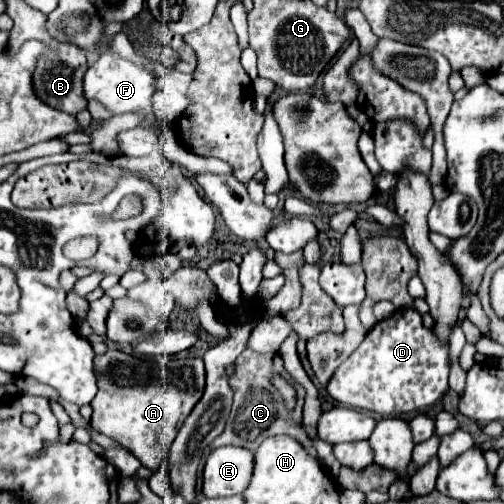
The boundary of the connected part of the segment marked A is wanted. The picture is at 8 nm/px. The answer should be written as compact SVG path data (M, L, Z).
M108 350L94 358L94 368L98 376L98 394L92 400L94 414L90 418L90 426L120 442L142 462L142 466L158 472L168 456L176 428L180 428L182 420L190 414L204 392L202 358L146 360L118 350Z

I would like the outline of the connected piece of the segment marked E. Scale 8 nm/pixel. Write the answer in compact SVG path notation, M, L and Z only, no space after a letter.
M220 446L210 452L202 476L202 494L206 498L242 494L250 484L254 454L240 446Z

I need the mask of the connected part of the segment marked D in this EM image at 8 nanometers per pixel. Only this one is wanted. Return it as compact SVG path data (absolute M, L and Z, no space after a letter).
M400 308L392 318L378 322L366 334L362 344L334 372L326 390L342 406L356 408L356 410L370 410L380 416L400 418L404 414L412 414L426 406L436 404L442 398L442 394L448 390L448 370L450 370L448 346L440 344L438 338L432 334L432 330L424 328L422 318L414 308Z

